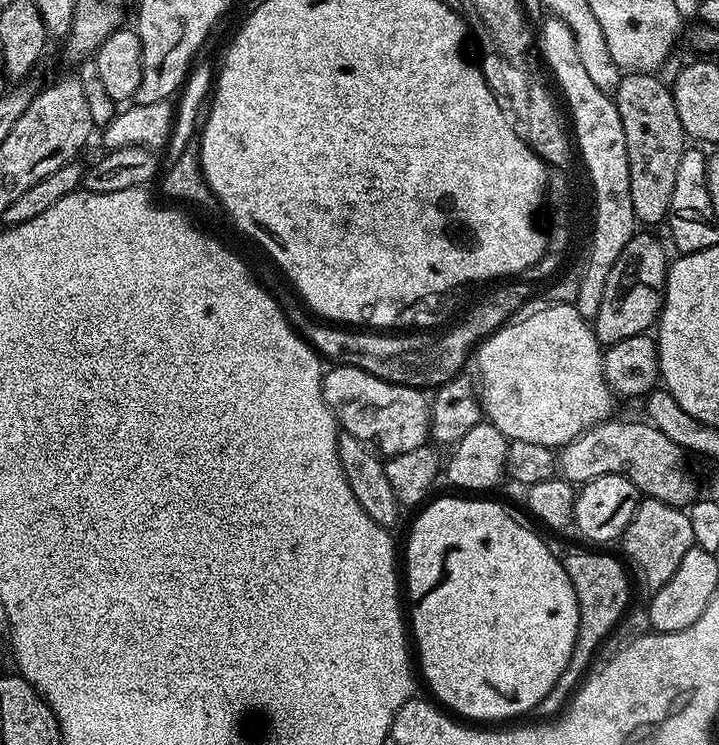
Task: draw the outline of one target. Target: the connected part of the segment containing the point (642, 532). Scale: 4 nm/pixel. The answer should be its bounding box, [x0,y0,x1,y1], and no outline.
[622,499,694,589]

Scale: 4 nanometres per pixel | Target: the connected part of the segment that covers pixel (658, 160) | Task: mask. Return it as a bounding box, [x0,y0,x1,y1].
[614,71,686,224]

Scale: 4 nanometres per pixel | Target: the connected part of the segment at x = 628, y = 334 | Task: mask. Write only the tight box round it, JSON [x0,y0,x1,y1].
[594,235,670,345]

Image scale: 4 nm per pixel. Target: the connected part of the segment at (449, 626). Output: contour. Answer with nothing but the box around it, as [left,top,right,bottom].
[402,494,580,722]

